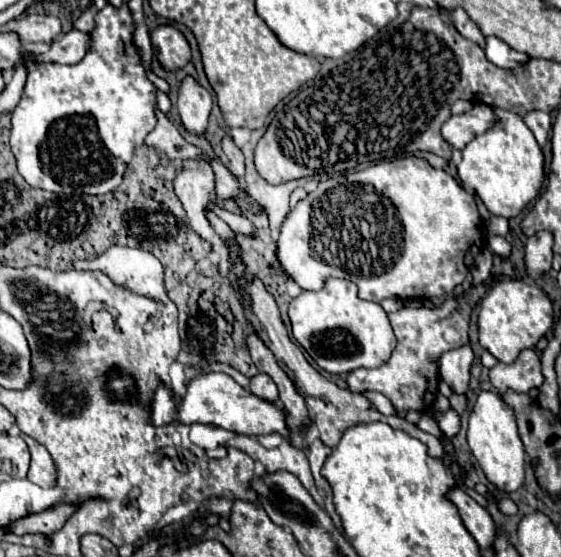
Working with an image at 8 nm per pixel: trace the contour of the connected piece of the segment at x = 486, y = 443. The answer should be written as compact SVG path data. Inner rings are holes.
M479 392L473 412L469 416L467 428L467 444L477 464L485 472L487 480L503 492L515 492L523 486L525 480L525 450L523 442L519 442L517 424L513 418L513 410L493 392Z

